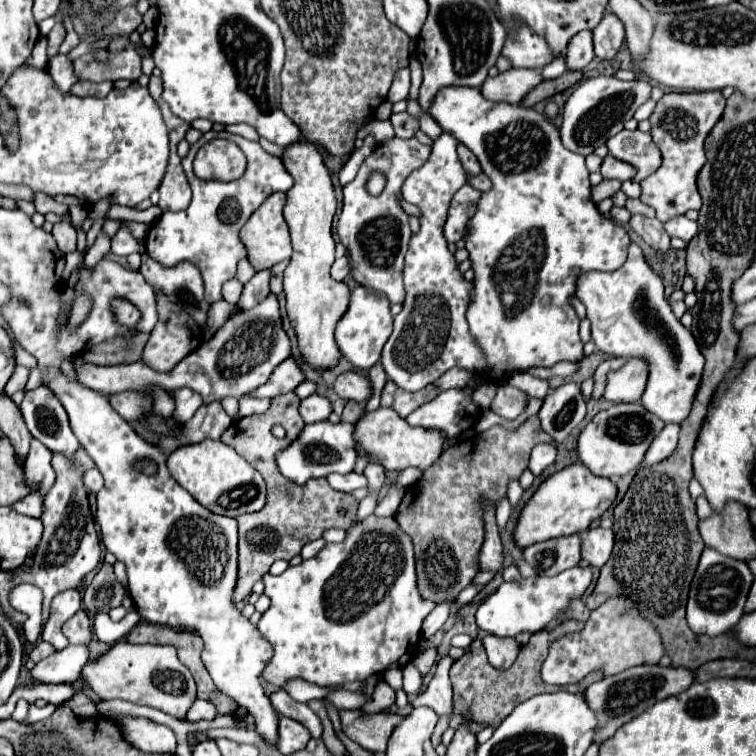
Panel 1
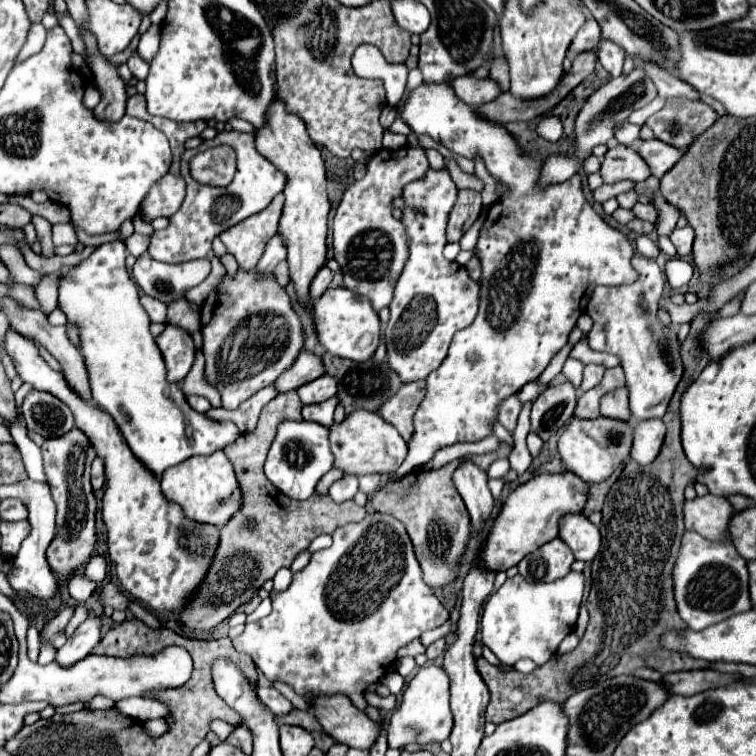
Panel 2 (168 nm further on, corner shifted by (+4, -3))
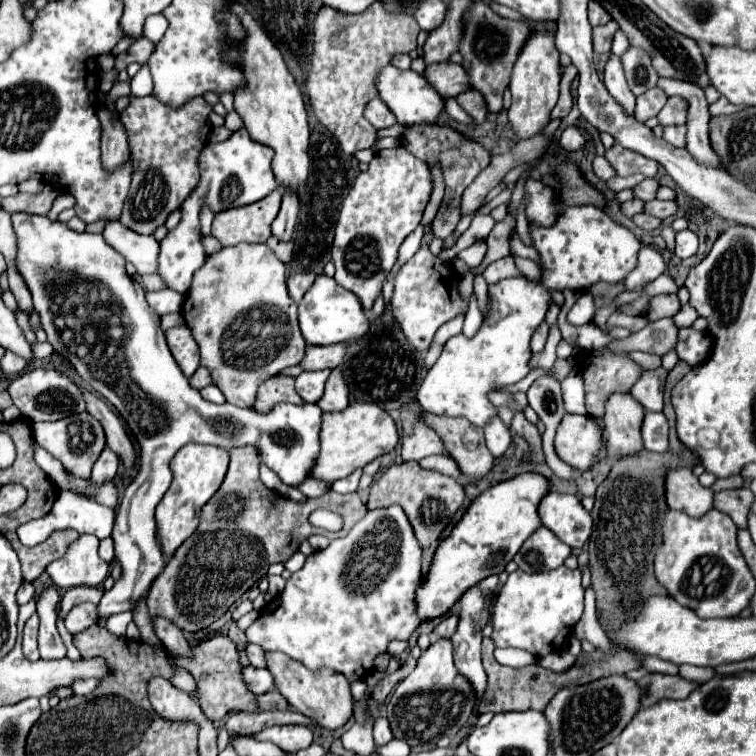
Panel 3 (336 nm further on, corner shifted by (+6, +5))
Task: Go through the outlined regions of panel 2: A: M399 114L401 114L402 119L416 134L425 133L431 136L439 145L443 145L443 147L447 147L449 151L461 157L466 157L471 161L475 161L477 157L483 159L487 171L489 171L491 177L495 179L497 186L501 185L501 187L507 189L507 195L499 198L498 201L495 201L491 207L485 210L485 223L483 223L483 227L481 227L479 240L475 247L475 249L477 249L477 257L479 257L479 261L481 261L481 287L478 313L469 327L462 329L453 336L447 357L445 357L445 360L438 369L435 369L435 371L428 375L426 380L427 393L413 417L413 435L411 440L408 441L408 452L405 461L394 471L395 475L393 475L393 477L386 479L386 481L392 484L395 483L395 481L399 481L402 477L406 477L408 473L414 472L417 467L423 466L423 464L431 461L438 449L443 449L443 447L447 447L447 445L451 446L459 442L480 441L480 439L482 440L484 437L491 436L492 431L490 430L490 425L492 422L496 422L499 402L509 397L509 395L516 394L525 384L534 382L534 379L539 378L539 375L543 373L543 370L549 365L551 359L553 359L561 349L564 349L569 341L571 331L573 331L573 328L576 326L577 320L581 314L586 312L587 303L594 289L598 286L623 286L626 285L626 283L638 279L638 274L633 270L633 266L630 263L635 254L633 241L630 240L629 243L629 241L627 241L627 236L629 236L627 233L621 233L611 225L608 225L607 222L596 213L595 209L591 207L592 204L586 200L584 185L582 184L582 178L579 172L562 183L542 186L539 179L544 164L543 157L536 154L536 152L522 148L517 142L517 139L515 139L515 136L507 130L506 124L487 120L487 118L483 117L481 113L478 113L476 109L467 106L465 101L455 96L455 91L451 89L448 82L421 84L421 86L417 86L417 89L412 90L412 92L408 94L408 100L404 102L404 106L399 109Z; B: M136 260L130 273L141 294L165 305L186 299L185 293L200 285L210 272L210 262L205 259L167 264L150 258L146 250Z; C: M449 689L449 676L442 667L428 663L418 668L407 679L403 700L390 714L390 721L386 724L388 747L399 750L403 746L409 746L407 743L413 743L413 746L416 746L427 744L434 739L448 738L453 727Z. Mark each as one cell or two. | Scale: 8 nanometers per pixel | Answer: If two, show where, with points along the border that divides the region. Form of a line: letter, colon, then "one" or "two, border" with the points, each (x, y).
A: one
B: one
C: one

